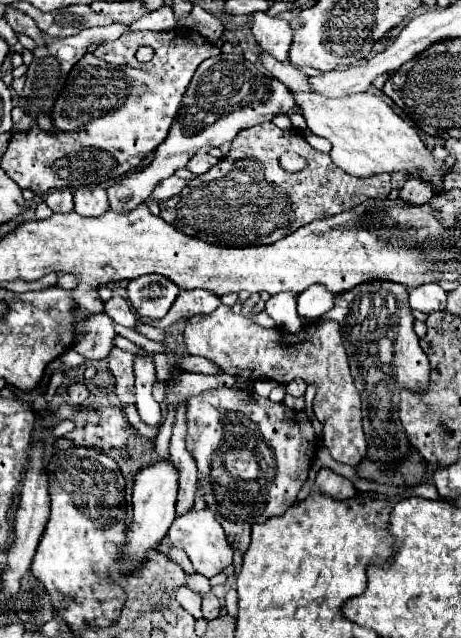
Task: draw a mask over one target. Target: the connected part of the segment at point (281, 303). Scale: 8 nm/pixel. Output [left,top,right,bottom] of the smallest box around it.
[264,293,304,333]

